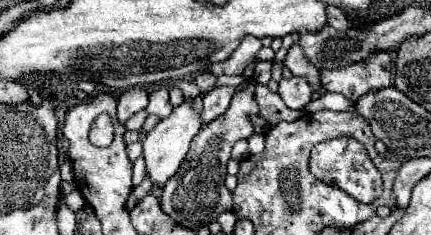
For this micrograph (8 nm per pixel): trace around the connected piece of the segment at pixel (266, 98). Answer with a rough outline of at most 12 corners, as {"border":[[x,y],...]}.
{"border":[[267,85],[255,87],[259,115],[277,125],[295,121],[305,109],[289,111],[279,93]]}

